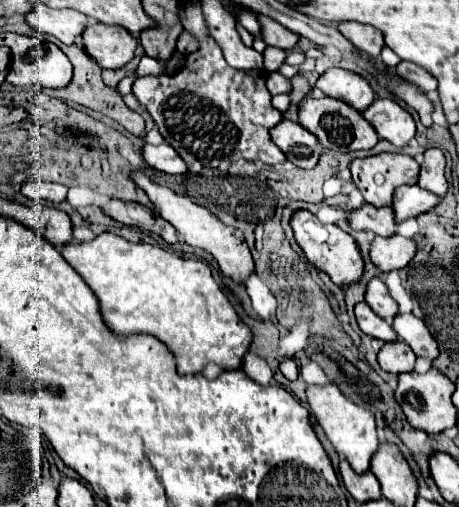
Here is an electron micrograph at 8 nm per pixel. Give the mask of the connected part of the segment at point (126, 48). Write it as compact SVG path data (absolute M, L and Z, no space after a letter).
M93 23L83 31L83 45L101 69L119 69L135 57L137 39L125 27Z

